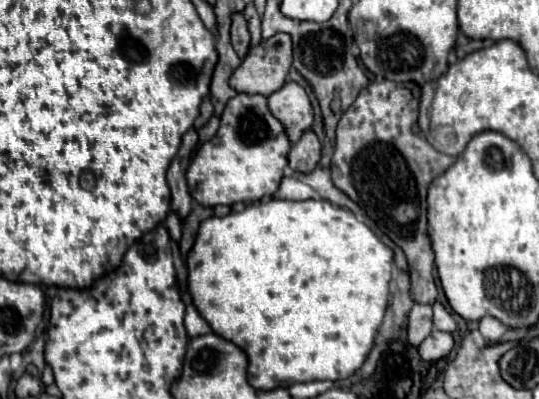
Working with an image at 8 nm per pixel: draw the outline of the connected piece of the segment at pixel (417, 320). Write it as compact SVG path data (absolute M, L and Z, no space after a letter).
M415 304L409 312L407 336L413 346L419 346L433 330L433 310L427 304Z

